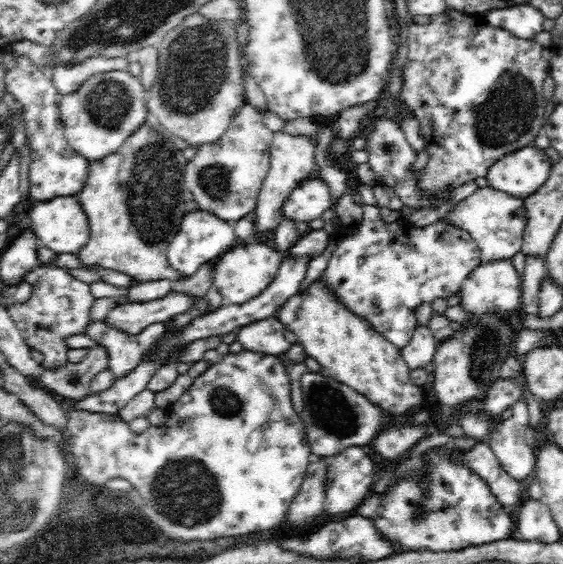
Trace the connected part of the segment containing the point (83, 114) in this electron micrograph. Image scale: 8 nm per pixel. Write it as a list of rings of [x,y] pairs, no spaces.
[[[129,71],[96,72],[86,78],[78,90],[60,96],[59,118],[65,139],[76,153],[89,161],[102,160],[114,154],[133,132],[151,119],[147,100],[145,86]]]

